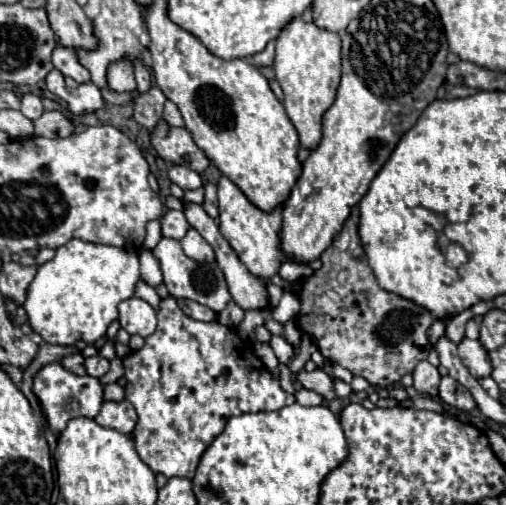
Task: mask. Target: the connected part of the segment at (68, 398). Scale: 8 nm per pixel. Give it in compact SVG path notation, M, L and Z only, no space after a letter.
M60 363L46 365L40 369L40 373L35 375L33 380L34 393L40 399L41 407L44 409L44 415L48 419L48 425L54 435L60 435L66 427L66 423L74 417L96 417L100 407L102 407L102 385L94 377L78 377L70 371L66 371Z

